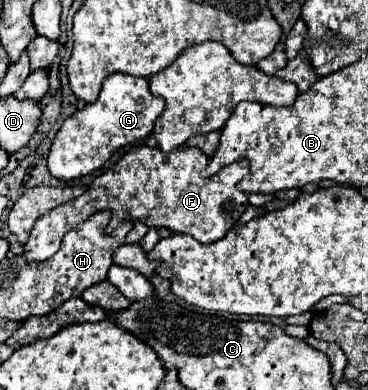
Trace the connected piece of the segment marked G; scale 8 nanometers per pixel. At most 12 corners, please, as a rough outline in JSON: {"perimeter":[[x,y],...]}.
{"perimeter":[[113,73],[71,115],[47,157],[73,181],[151,135],[163,97]]}

